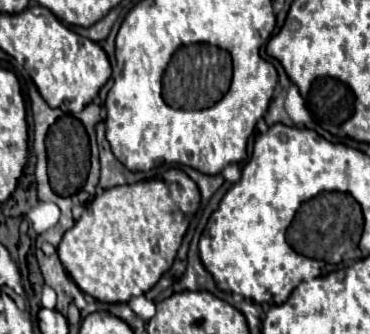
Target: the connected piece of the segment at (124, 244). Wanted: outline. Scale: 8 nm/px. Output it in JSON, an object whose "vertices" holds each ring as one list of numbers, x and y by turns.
{"vertices":[[168,169,160,179,120,185,96,195,82,217,68,229,58,245,58,255,74,283,88,295,104,303,126,303,130,297,144,295,170,269,182,237,200,207,200,191,182,169]]}

